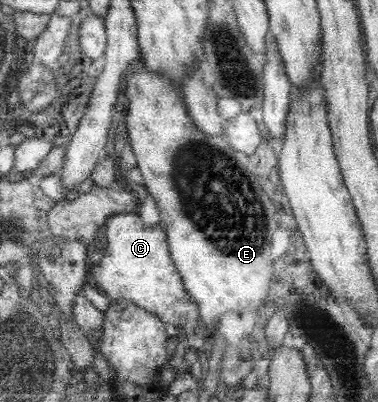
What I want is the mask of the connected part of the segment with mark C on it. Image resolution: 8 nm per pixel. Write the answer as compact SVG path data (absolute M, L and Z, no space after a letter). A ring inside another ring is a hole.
M140 213L118 214L106 224L108 247L104 257L92 264L91 282L111 301L131 300L161 316L166 324L183 328L202 318L200 306L187 290L184 276L171 255L170 237L162 224L147 226Z

